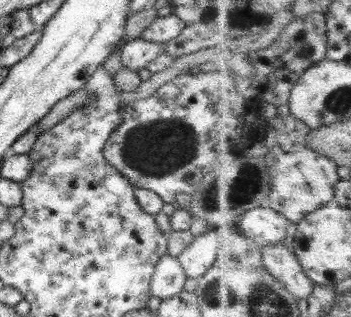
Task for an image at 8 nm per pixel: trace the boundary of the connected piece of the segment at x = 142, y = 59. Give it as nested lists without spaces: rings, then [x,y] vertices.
[[[139,36],[130,41],[127,40],[120,47],[120,63],[122,67],[137,72],[163,53],[163,43],[147,42]]]

